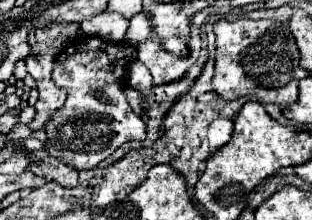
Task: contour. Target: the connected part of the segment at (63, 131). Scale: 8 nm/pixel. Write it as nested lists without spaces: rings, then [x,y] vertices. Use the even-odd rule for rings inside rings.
[[[82,37],[74,39],[56,57],[52,79],[68,91],[68,99],[64,107],[58,111],[60,121],[48,121],[42,129],[48,135],[44,141],[44,149],[52,153],[52,157],[72,165],[76,169],[94,169],[100,161],[110,157],[120,145],[126,141],[144,141],[146,139],[146,123],[140,115],[132,111],[126,101],[126,67],[134,61],[136,47],[120,41],[112,43],[100,37]],[[98,55],[98,59],[92,59]],[[96,85],[102,89],[110,103],[102,103],[94,97],[92,89]]]

